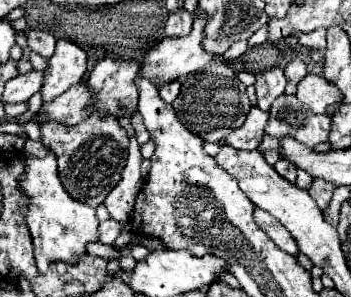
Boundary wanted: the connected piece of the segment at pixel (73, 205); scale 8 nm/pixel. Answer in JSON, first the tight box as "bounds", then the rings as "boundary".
{"bounds":[21,155,99,273],"boundary":[[[49,155],[45,159],[27,157],[25,167],[27,169],[25,169],[25,177],[21,177],[21,189],[25,189],[25,193],[29,193],[31,197],[27,227],[33,237],[35,261],[37,261],[39,273],[47,273],[49,265],[57,261],[71,263],[71,265],[77,263],[79,257],[87,253],[87,245],[99,239],[99,233],[97,233],[99,221],[95,217],[95,209],[71,199],[69,193],[63,189],[57,177],[55,155]]]}

